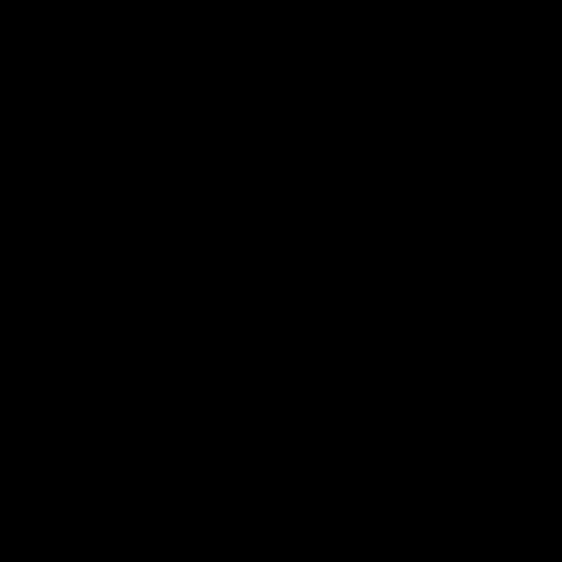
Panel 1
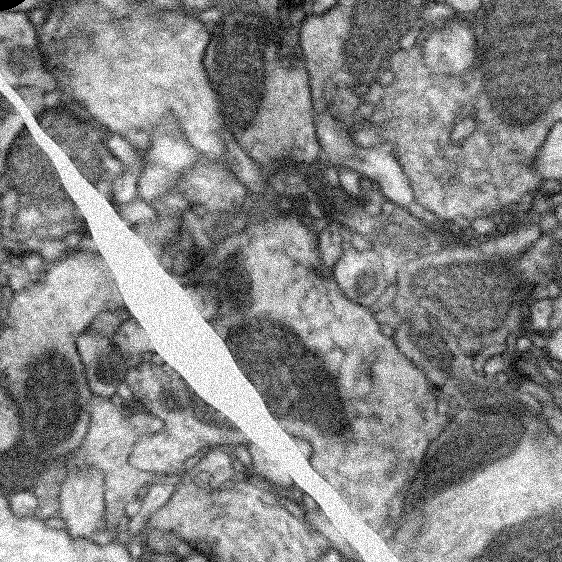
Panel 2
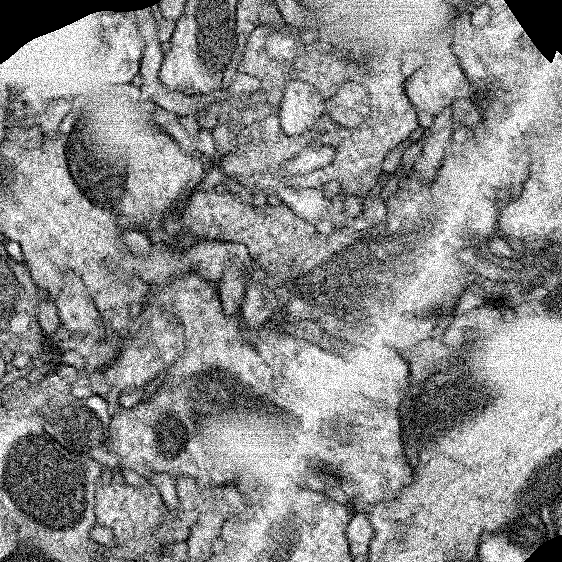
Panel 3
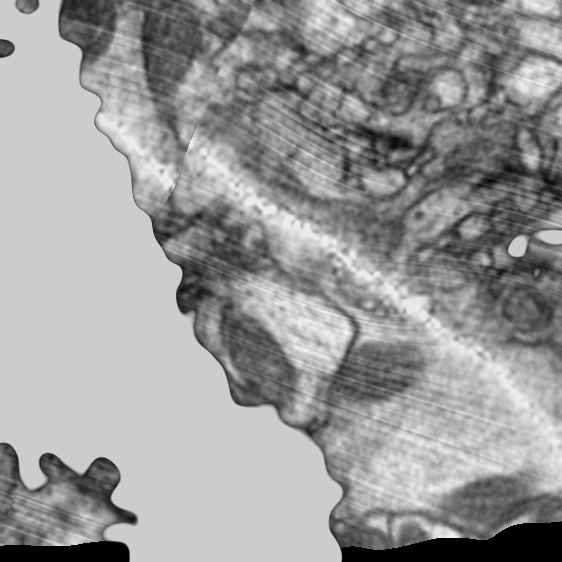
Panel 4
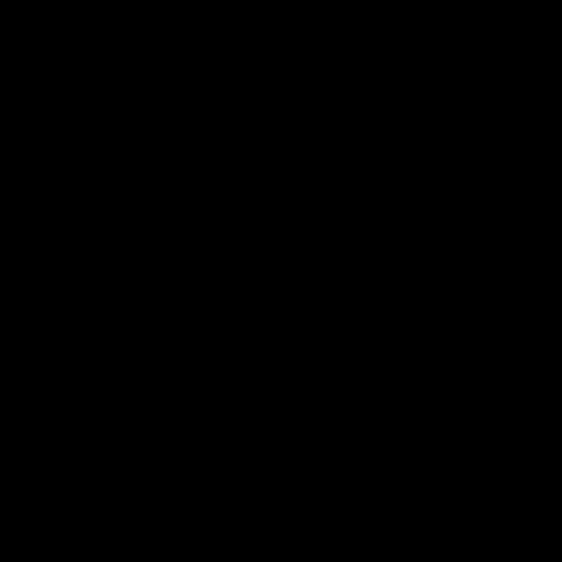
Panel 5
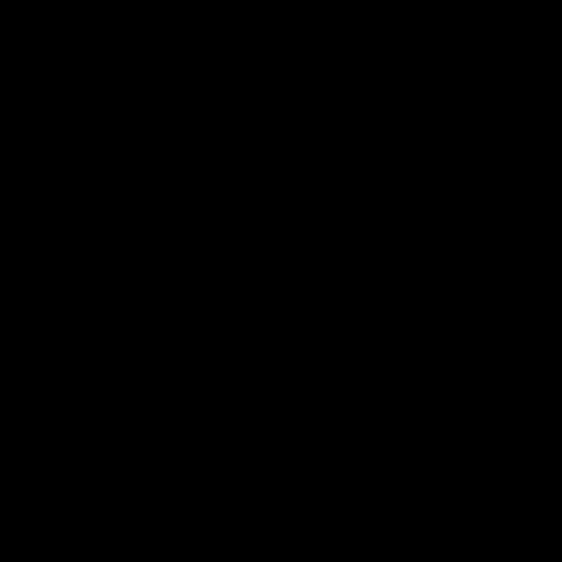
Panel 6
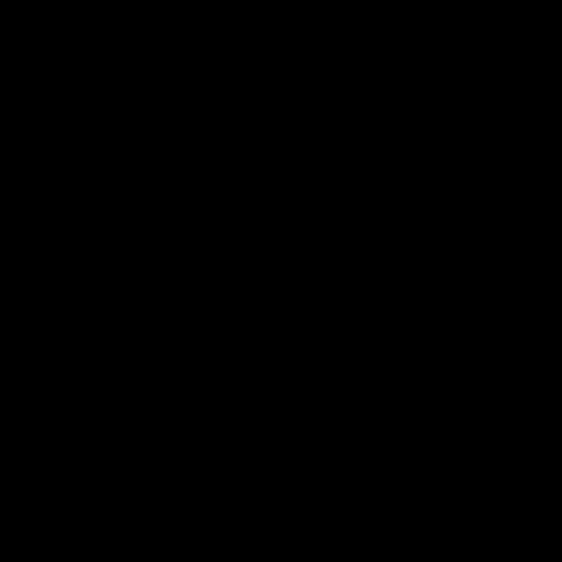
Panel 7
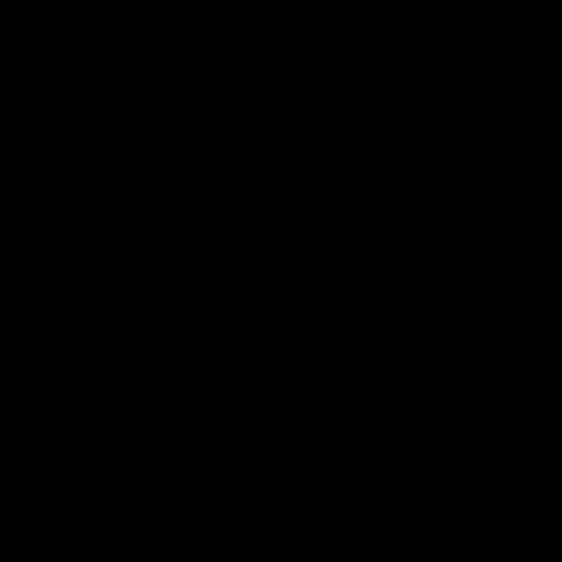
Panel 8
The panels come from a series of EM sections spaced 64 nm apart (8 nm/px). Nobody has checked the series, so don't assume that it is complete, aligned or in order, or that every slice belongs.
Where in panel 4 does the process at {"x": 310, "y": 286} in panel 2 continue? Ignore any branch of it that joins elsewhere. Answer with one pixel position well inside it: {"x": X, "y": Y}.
{"x": 301, "y": 338}

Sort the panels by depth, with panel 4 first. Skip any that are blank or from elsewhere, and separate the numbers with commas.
4, 3, 2

